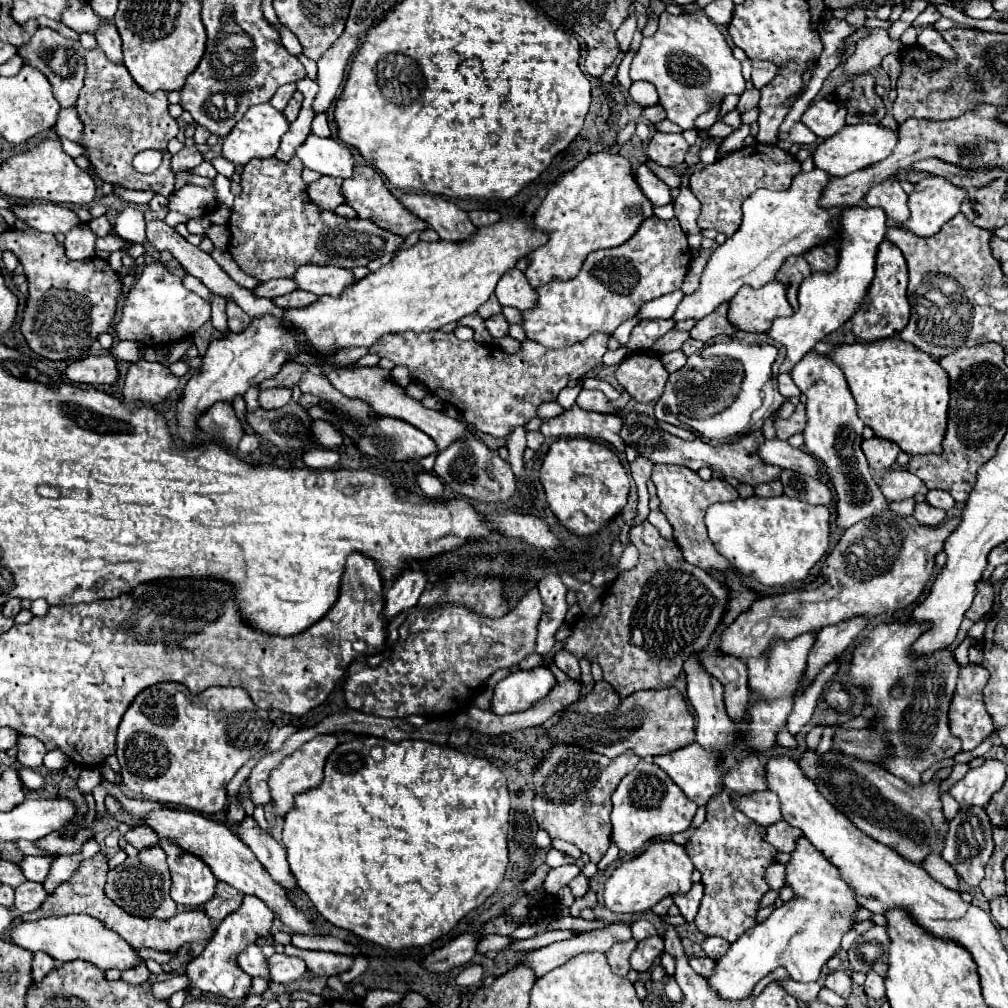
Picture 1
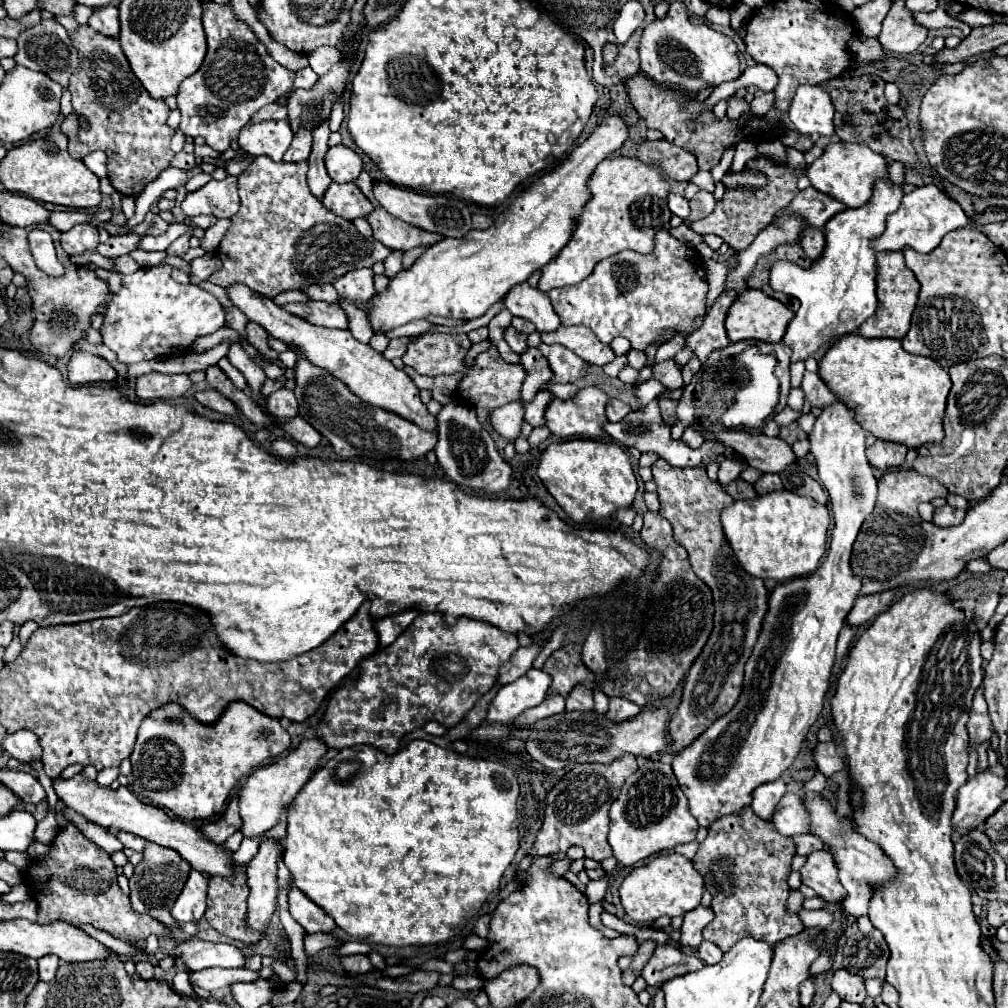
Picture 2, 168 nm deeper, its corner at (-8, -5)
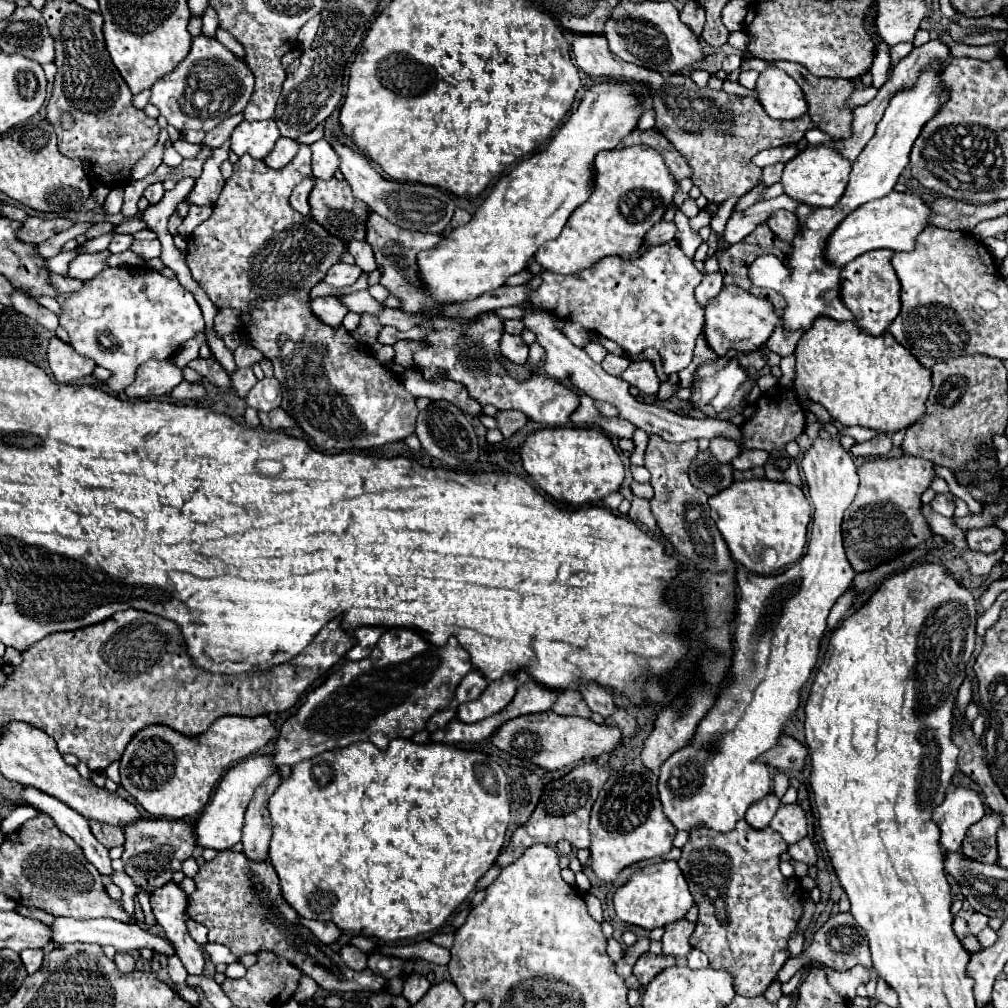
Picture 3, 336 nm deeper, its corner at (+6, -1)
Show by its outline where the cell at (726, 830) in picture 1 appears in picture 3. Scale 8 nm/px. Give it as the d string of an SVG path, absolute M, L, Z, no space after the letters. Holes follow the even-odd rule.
M744 819L738 821L734 831L716 833L710 829L694 829L690 833L688 843L682 847L682 857L678 859L678 867L682 869L694 903L700 909L700 917L696 929L690 937L690 945L708 955L712 969L724 969L734 977L734 991L744 997L756 997L766 991L772 983L780 967L790 959L788 941L790 935L798 929L798 921L802 917L802 899L794 897L798 891L798 881L788 879L780 873L778 863L780 855L788 849L788 843L774 829L766 827L762 831L754 831Z

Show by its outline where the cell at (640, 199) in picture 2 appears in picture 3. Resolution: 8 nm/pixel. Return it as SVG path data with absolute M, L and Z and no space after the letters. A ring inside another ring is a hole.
M642 145L602 151L596 155L596 181L590 199L570 215L568 231L562 231L560 237L554 241L546 241L540 247L540 251L534 255L534 259L544 269L550 269L554 273L578 273L582 269L592 267L602 257L622 255L622 253L632 255L640 249L646 231L662 219L662 215L666 213L666 209L674 199L676 189L678 189L678 181L674 179L674 175L664 163L664 157L658 151Z

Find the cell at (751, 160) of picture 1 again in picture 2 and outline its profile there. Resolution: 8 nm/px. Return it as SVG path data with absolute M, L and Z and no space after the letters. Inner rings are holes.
M756 157L756 159L748 161L746 167L764 173L768 179L766 187L760 187L760 189L748 189L748 187L726 189L724 197L716 203L714 211L708 217L688 225L692 231L696 231L700 235L706 235L706 233L720 235L734 251L748 247L752 243L752 239L758 235L758 231L772 221L774 213L778 209L786 207L800 193L798 177L804 175L804 171L806 171L806 169L792 169L788 163L776 163L768 157Z

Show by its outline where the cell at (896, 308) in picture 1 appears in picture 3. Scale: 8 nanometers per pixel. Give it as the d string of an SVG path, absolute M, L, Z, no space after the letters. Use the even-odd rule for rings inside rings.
M890 249L870 251L840 271L842 303L856 315L856 323L872 335L882 335L900 311L900 281L890 263L892 255L894 253Z

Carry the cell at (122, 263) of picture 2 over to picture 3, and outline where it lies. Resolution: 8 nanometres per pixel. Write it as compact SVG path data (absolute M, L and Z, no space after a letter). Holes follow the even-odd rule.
M102 251L102 253L94 253L94 255L88 255L88 253L82 253L78 255L70 265L68 265L68 273L66 277L72 277L72 279L90 279L94 273L106 269L106 259L110 257L110 251Z

